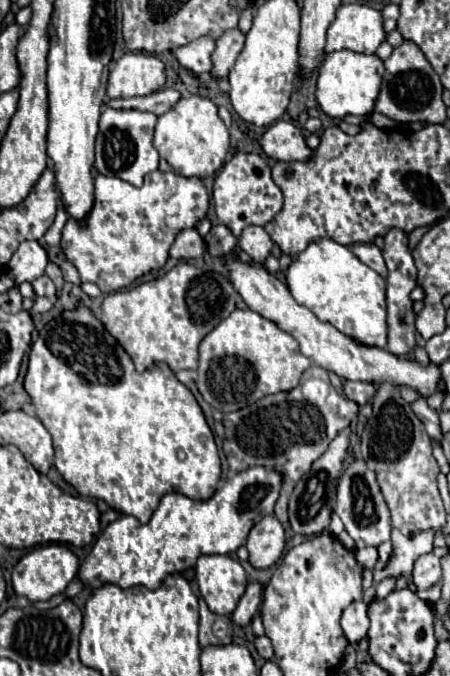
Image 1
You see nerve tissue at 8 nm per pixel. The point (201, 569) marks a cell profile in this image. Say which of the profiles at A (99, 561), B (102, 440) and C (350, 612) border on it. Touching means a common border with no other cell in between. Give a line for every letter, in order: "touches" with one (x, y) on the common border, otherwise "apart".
A: touches (212, 554)
B: apart
C: apart

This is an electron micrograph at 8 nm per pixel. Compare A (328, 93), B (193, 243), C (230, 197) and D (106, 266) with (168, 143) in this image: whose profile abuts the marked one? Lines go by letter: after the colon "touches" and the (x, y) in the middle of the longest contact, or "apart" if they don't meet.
A: apart
B: apart
C: touches (221, 166)
D: touches (187, 176)

